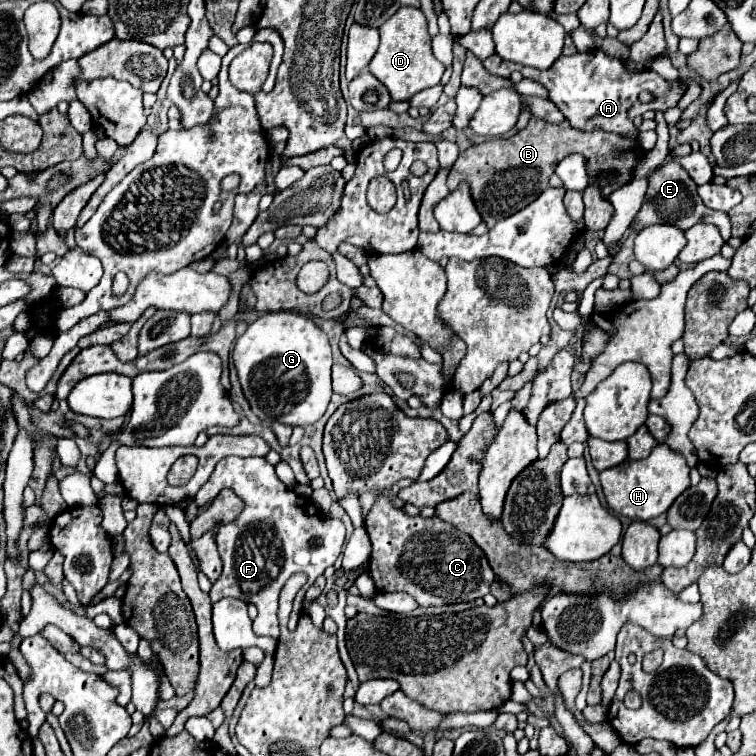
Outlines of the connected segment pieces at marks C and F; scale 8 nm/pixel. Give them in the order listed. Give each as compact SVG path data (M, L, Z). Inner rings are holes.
M377 497L365 517L365 529L373 543L369 575L379 591L405 591L419 605L429 607L485 597L495 581L493 569L477 543L437 517L409 517L395 509L389 499Z
M223 457L209 481L199 489L195 497L197 505L203 507L213 501L225 487L233 489L245 501L245 509L237 521L221 525L217 531L223 573L213 583L209 597L213 603L223 597L237 597L253 603L259 609L259 615L253 621L253 633L279 639L277 605L281 587L291 575L305 573L309 579L301 587L301 593L297 593L303 601L303 595L313 581L337 561L345 541L345 525L339 519L323 517L311 501L301 499L295 491L287 491L283 481L275 475L273 465L263 457Z

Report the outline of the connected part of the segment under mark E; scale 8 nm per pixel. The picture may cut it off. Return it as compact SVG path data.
M667 163L659 169L655 169L651 175L649 175L649 183L647 183L647 193L645 193L645 201L639 209L639 213L635 215L633 223L631 223L631 229L633 231L641 231L649 225L673 225L673 227L679 227L683 231L687 231L689 227L697 225L697 223L713 223L719 231L721 231L721 237L727 241L731 237L731 223L729 223L729 215L727 213L721 213L721 211L715 211L715 209L709 209L699 193L697 193L697 185L695 181L685 173L685 169L679 165L679 163Z

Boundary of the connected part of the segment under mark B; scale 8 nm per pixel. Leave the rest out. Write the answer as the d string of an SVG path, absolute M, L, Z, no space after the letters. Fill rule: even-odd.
M531 117L527 127L515 133L513 137L489 139L485 143L473 145L467 151L463 151L449 171L447 187L451 191L461 181L469 181L471 195L475 199L475 205L483 221L489 227L493 227L497 221L525 209L525 205L537 199L549 187L549 177L553 175L557 163L571 153L581 153L591 161L593 183L603 181L609 175L609 171L617 173L613 177L613 183L603 187L605 197L609 197L609 193L615 191L619 185L625 185L631 179L633 169L641 161L641 147L637 141L631 141L627 137L617 137L615 133L605 133L605 131L585 133L573 129L569 121L563 121L559 125L549 125L547 121Z

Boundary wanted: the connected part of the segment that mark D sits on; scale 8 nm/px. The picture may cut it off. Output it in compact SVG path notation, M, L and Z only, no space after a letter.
M401 7L389 21L379 27L381 45L369 63L369 71L387 87L393 101L409 101L415 93L437 85L445 67L431 51L431 37L427 33L427 19L417 7Z

